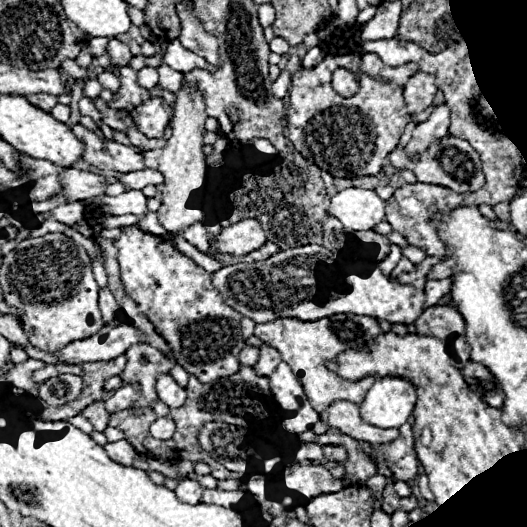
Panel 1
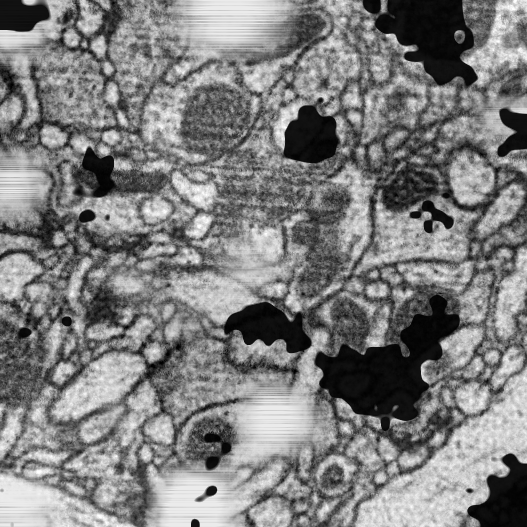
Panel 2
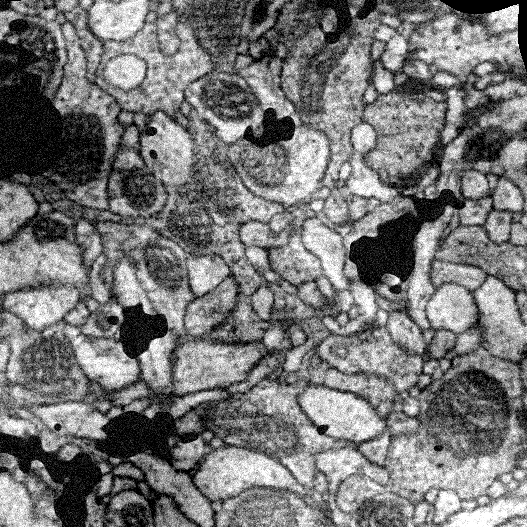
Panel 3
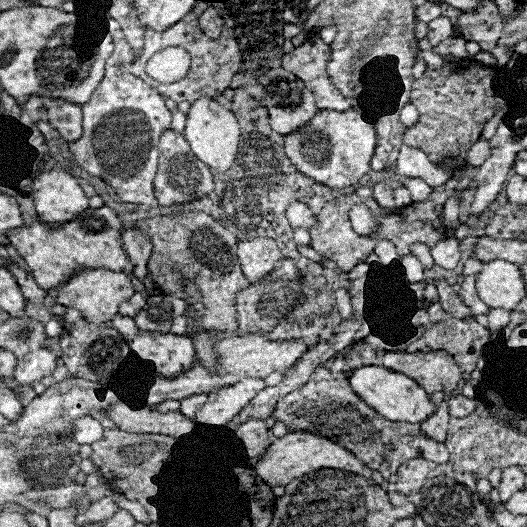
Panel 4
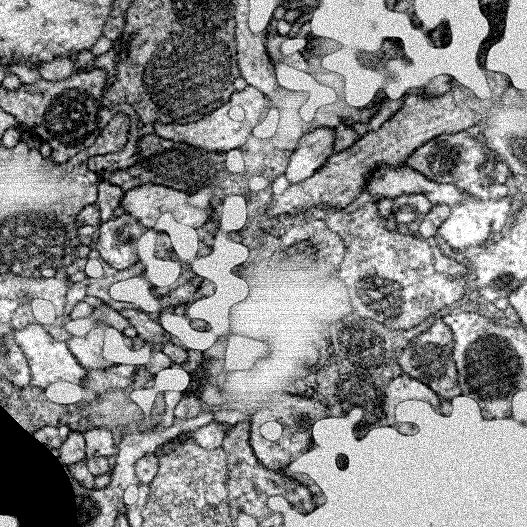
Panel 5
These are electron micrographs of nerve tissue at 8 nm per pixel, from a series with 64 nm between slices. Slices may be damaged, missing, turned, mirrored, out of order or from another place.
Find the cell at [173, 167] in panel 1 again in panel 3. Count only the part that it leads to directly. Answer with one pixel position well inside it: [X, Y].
[198, 365]

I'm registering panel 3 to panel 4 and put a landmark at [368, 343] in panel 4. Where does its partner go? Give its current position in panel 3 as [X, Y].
[311, 358]

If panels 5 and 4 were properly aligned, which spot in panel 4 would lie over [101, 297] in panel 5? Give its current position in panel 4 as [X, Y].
[474, 325]

